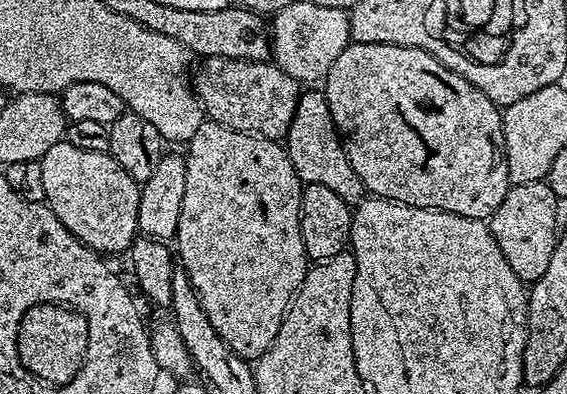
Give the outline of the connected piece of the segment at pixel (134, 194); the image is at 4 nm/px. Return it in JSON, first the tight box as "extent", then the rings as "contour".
{"extent":[38,141,141,257],"contour":[[[60,141],[38,162],[45,185],[45,202],[73,237],[104,257],[130,252],[139,229],[137,209],[141,187],[117,165],[110,153],[89,153]]]}

